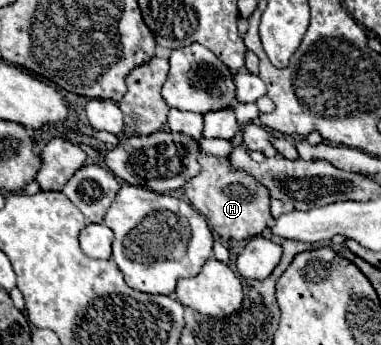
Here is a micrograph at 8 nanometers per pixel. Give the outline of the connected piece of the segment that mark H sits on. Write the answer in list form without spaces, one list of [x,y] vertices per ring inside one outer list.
[[[199,154],[197,158],[201,170],[197,176],[189,178],[183,184],[185,198],[203,214],[207,216],[209,224],[221,238],[233,240],[249,240],[259,236],[271,224],[269,212],[269,192],[263,186],[257,186],[255,178],[249,174],[233,174],[229,170],[227,158],[217,158],[209,154]]]

